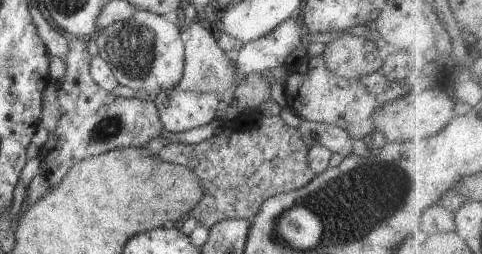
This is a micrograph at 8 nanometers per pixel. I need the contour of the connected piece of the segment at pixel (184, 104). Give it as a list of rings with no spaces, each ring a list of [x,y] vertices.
[[[172,90],[154,98],[163,128],[168,132],[186,132],[200,128],[218,117],[223,105],[220,96],[214,93]]]

